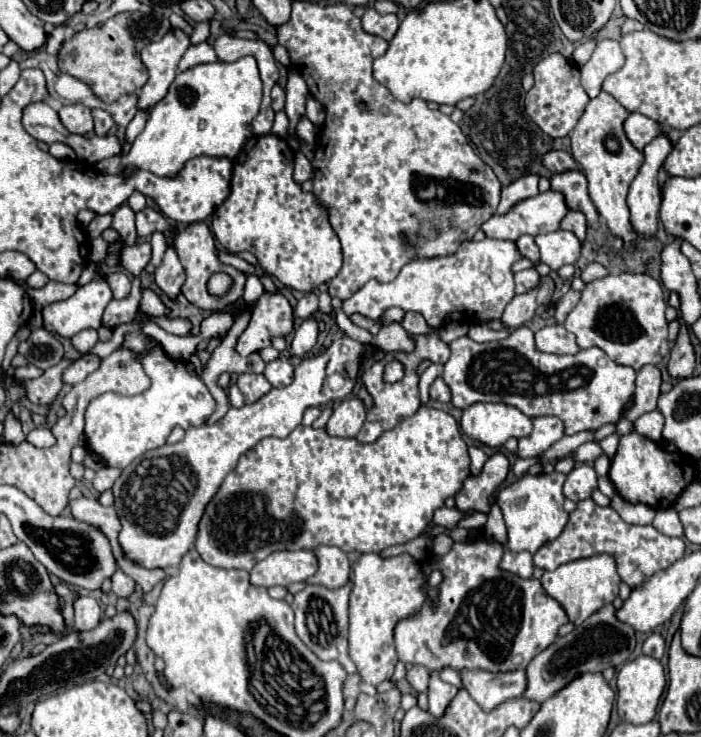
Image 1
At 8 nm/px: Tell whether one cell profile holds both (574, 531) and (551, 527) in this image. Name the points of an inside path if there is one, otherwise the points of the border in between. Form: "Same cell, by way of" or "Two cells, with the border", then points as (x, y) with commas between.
Two cells, with the border (532, 555), (539, 548), (542, 548), (543, 544), (552, 542), (563, 532), (568, 522), (568, 514)

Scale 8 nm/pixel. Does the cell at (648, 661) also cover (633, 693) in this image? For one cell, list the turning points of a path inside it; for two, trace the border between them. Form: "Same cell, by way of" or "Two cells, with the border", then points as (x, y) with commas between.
Same cell, by way of (639, 673), (634, 693)

